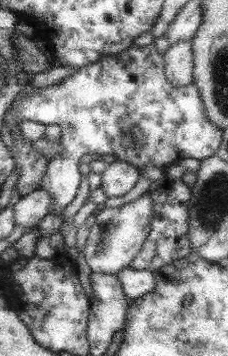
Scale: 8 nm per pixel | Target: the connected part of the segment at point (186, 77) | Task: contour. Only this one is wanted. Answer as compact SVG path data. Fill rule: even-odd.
M178 41L166 51L165 61L167 77L177 89L194 83L195 54L193 41Z

